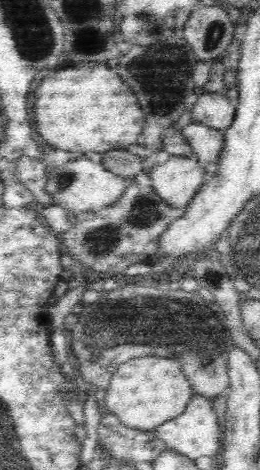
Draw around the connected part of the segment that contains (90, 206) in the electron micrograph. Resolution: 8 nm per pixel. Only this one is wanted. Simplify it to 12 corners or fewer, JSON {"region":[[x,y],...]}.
{"region":[[81,156],[47,175],[54,205],[108,208],[129,180]]}

